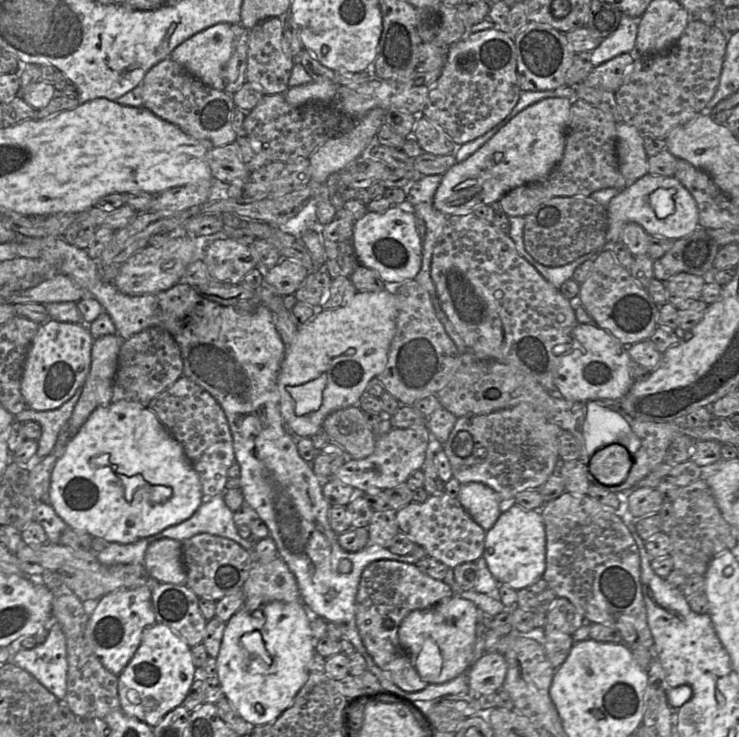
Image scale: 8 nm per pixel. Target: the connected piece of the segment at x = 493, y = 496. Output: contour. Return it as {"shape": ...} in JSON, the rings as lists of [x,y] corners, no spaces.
{"shape":[[[479,482],[462,484],[458,500],[471,518],[486,532],[501,515],[501,498],[490,487]]]}

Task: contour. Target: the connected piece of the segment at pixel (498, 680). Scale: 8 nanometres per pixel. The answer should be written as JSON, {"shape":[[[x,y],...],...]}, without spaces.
{"shape":[[[486,652],[474,666],[468,667],[469,691],[475,696],[497,692],[502,688],[507,673],[503,654]]]}

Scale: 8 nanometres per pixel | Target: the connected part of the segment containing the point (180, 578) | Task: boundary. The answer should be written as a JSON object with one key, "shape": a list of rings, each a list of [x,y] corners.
{"shape":[[[171,538],[153,541],[146,550],[144,567],[154,582],[186,584],[182,542]]]}

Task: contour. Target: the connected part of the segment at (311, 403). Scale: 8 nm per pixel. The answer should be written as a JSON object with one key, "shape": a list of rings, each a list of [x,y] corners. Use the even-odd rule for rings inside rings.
{"shape":[[[357,291],[339,307],[316,309],[313,319],[298,327],[278,374],[280,412],[295,437],[311,437],[331,412],[358,403],[369,381],[386,367],[396,316],[396,296],[390,291]]]}

